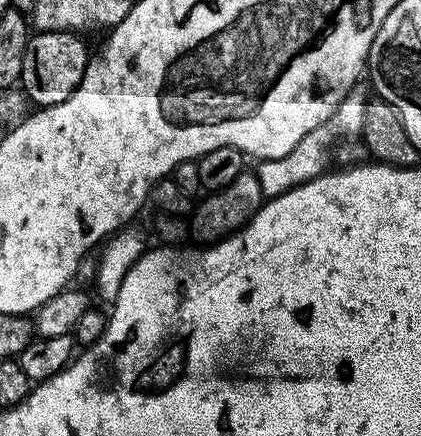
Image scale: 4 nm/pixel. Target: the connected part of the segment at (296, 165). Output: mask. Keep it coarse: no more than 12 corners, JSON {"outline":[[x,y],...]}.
{"outline":[[359,82],[333,116],[286,154],[259,161],[266,198],[323,173],[324,148],[359,135],[370,100]]}

